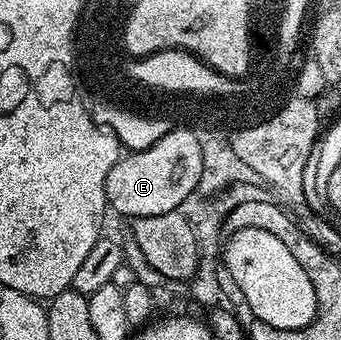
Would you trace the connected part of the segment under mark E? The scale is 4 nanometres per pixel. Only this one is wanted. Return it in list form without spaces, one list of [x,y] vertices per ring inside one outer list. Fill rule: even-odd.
[[[177,126],[168,131],[162,141],[154,141],[150,149],[128,151],[110,169],[106,177],[107,206],[129,220],[153,217],[180,208],[200,186],[202,173],[201,136],[187,126]]]

